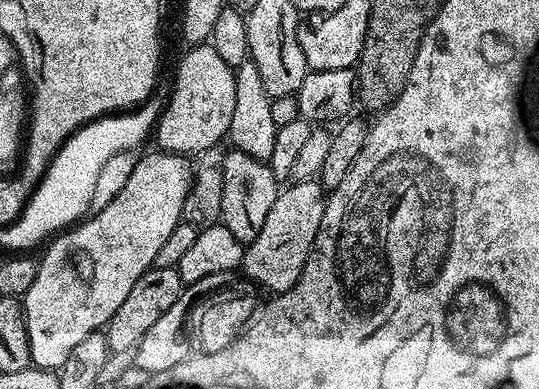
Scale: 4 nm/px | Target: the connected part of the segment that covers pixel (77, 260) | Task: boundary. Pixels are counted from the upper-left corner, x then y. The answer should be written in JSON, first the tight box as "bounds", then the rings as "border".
{"bounds":[21,153,193,371],"border":[[[154,153],[145,155],[128,172],[123,187],[112,196],[108,206],[101,207],[95,215],[92,213],[82,224],[60,233],[46,247],[48,250],[44,252],[43,258],[38,259],[37,280],[33,280],[21,298],[23,314],[27,318],[32,367],[58,371],[65,360],[69,360],[69,352],[73,352],[73,348],[77,348],[85,336],[102,331],[117,308],[121,308],[125,296],[129,296],[133,284],[137,284],[143,273],[155,266],[155,257],[161,244],[165,244],[169,232],[177,228],[183,217],[185,196],[191,187],[193,166],[184,155]]]}

